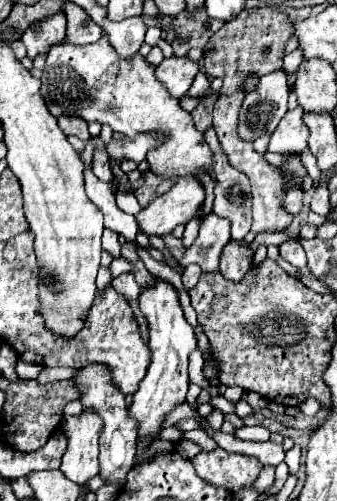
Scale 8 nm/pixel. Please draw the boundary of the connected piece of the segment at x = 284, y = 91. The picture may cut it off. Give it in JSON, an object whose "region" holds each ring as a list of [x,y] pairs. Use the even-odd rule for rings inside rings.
{"region":[[[282,70],[262,76],[258,80],[258,88],[248,92],[244,98],[238,134],[244,140],[256,140],[258,136],[272,134],[288,110],[288,94],[286,74]]]}

